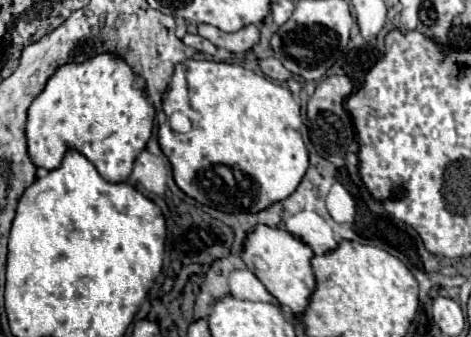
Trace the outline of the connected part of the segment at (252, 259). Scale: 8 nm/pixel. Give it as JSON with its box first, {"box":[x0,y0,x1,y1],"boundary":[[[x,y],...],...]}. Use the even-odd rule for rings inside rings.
{"box":[243,225,317,317],"boundary":[[[257,225],[255,231],[247,237],[245,249],[243,249],[243,261],[257,275],[257,279],[265,285],[265,289],[279,301],[279,305],[289,307],[297,317],[301,317],[307,307],[311,293],[317,287],[313,269],[311,269],[313,251],[293,235],[289,235],[281,227],[267,227]]]}

